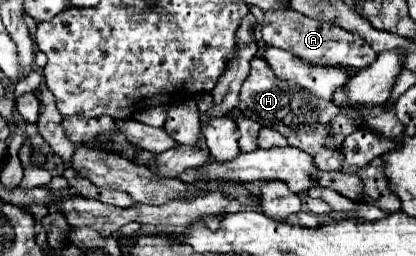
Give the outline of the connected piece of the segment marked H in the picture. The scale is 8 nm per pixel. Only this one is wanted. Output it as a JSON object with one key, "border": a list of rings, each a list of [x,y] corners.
{"border":[[[255,56],[251,60],[251,74],[243,82],[239,108],[245,112],[247,118],[259,122],[265,128],[281,132],[289,140],[291,146],[297,146],[297,148],[313,154],[315,162],[321,170],[339,170],[341,168],[341,162],[343,162],[341,150],[333,152],[333,150],[323,148],[327,126],[329,126],[331,118],[339,112],[339,108],[333,102],[325,102],[325,100],[311,96],[309,92],[305,92],[303,88],[297,88],[295,84],[277,80],[277,76],[273,74],[273,70],[269,68],[269,64],[263,58]]]}

